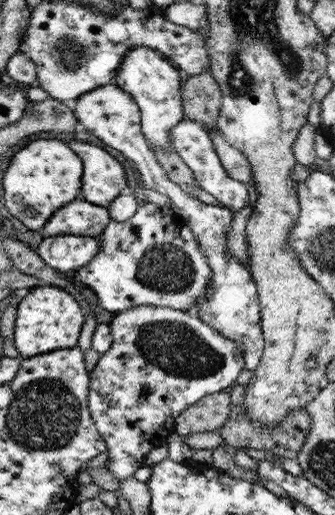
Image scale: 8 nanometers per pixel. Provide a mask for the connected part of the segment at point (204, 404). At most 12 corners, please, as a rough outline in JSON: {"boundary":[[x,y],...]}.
{"boundary":[[228,390],[188,406],[172,424],[181,436],[218,430],[229,421]]}

